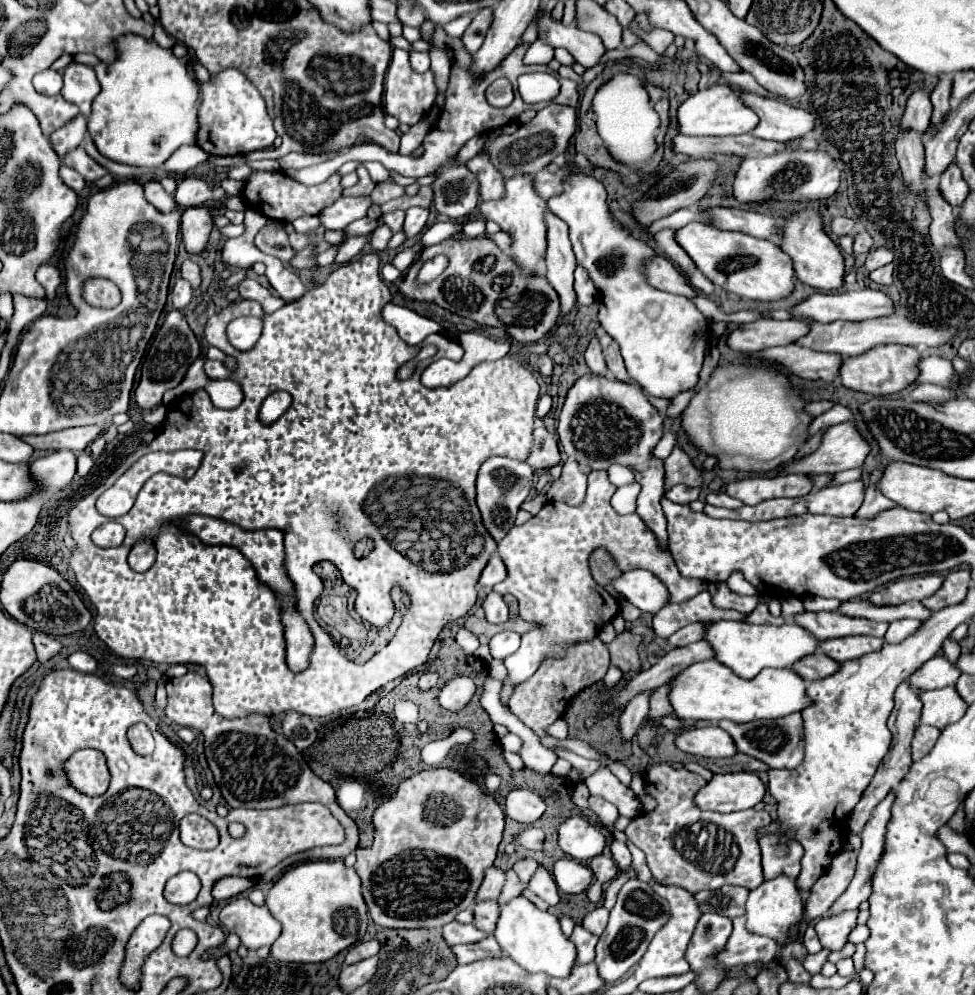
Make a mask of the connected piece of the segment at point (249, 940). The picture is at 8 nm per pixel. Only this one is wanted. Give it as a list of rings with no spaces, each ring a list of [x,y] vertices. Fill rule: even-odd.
[[[245,896],[229,900],[229,904],[223,906],[219,920],[229,932],[235,932],[249,950],[271,946],[281,934],[281,924],[269,914],[267,906],[255,906]]]

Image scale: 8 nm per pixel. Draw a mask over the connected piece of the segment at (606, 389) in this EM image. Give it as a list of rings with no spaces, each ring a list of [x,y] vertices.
[[[595,374],[579,378],[569,390],[561,408],[557,434],[563,450],[567,450],[569,456],[575,456],[581,466],[591,466],[593,470],[607,470],[611,464],[623,464],[635,470],[641,485],[636,512],[655,534],[659,546],[667,550],[667,520],[661,510],[661,498],[667,496],[675,504],[687,504],[697,500],[701,490],[677,484],[665,494],[663,460],[653,456],[653,448],[663,438],[663,418],[649,404],[643,388]]]

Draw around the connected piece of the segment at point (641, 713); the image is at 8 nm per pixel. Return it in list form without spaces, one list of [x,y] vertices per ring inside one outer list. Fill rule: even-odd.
[[[643,692],[639,696],[635,696],[627,708],[623,710],[623,714],[619,716],[619,738],[621,740],[633,740],[643,724],[643,720],[647,718],[647,710],[649,710],[649,694],[651,692]]]

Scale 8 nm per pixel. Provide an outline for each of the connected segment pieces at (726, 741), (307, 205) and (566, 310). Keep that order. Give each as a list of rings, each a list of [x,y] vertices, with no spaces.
[[[719,726],[685,730],[675,738],[675,746],[687,754],[705,758],[729,758],[737,752],[731,736]]]
[[[253,172],[251,178],[245,182],[243,196],[251,208],[257,208],[271,220],[279,222],[293,222],[301,214],[319,214],[323,208],[331,206],[341,196],[341,184],[339,174],[329,176],[325,182],[317,186],[303,186],[291,178],[287,178],[283,172]]]
[[[545,210],[547,224],[547,274],[545,278],[557,290],[561,300],[561,316],[567,316],[577,306],[577,294],[573,290],[575,254],[567,236],[567,226],[557,216]]]

